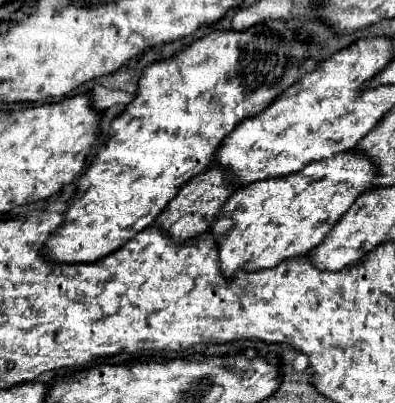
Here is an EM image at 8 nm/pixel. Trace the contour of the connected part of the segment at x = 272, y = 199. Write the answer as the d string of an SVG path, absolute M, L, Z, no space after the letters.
M343 151L331 159L309 163L285 179L239 187L209 227L219 249L221 273L231 279L237 271L271 269L285 259L305 255L325 239L339 217L353 205L353 199L369 191L375 177L377 169L363 153Z

